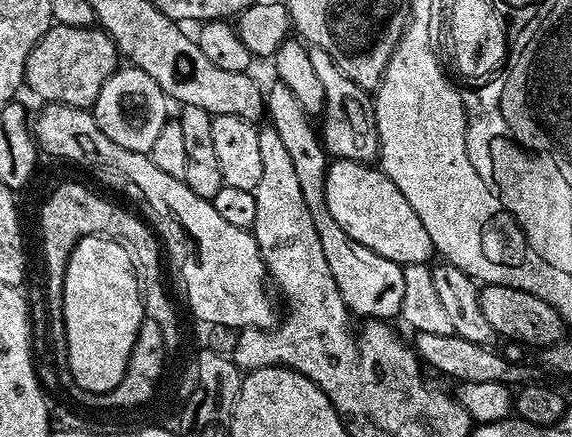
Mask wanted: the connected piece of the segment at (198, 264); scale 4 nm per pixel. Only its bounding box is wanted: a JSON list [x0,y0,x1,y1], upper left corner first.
[32,103,275,331]

